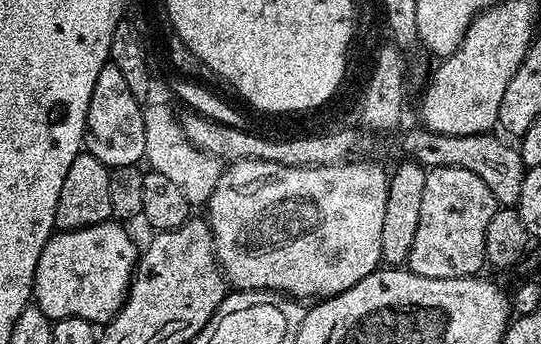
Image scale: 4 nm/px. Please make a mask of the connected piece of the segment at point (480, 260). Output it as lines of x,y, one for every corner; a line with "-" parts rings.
465,168
428,169
425,193
421,200
421,220
417,237
409,250
405,266
414,274
430,278
469,278
485,266
485,232
497,208
494,196
481,177

